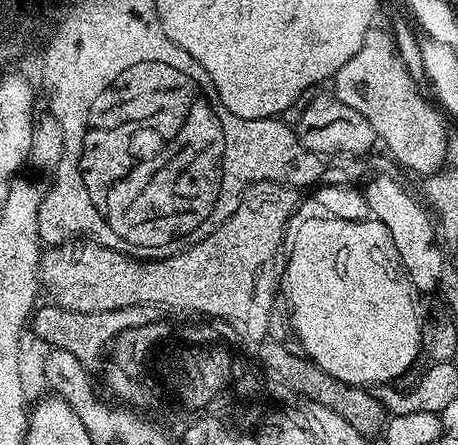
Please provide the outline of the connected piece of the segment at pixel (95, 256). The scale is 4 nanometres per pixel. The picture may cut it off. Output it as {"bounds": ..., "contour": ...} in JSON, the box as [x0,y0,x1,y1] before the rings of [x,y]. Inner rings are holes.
{"bounds":[39,181,301,343],"contour":[[[259,181],[245,189],[230,219],[179,253],[159,259],[141,259],[119,249],[99,245],[91,239],[76,239],[49,248],[41,256],[39,282],[43,292],[48,292],[47,300],[66,311],[108,312],[135,305],[155,305],[164,311],[181,309],[184,313],[205,313],[208,317],[217,317],[225,321],[242,340],[260,343],[269,336],[267,313],[272,309],[272,280],[278,277],[276,256],[280,253],[280,244],[283,241],[285,244],[289,232],[288,220],[295,215],[299,205],[301,208],[301,194],[291,185]]]}

